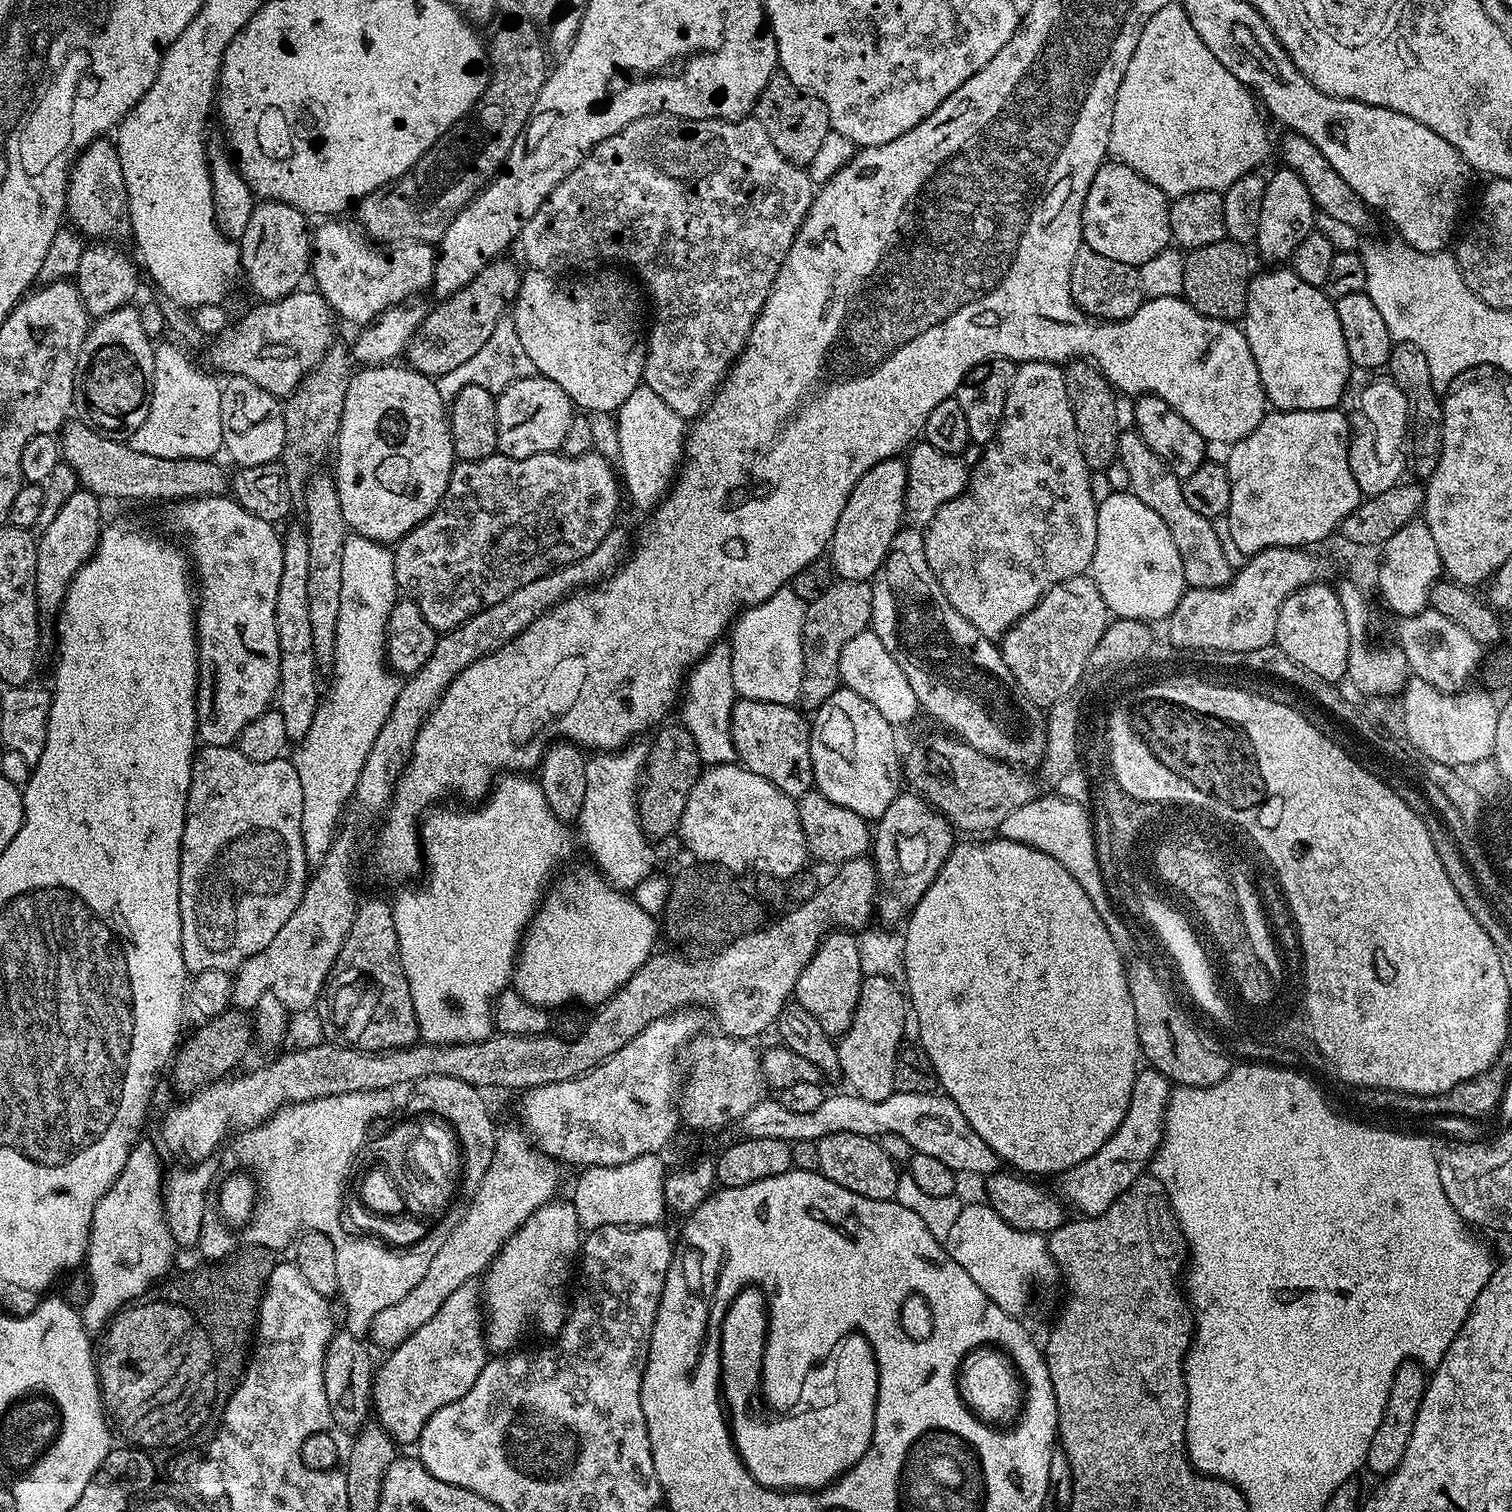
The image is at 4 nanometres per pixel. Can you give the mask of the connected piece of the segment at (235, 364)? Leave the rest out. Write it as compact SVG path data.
M315 290L304 291L291 292L281 300L257 303L257 308L246 313L237 328L225 327L211 341L212 349L208 352L215 371L248 378L279 398L291 396L337 339L338 317L324 295Z

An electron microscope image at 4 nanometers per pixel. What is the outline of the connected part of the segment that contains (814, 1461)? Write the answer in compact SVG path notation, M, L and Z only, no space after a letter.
M755 1286L744 1288L732 1299L720 1327L720 1387L722 1400L730 1417L732 1443L736 1445L736 1453L748 1473L771 1491L825 1489L854 1467L872 1444L878 1382L877 1360L874 1358L873 1348L863 1335L854 1338L856 1356L846 1356L846 1372L842 1374L842 1382L834 1378L832 1366L828 1366L828 1370L824 1372L812 1372L818 1388L810 1388L812 1392L808 1390L802 1397L804 1412L796 1410L791 1414L752 1416L752 1403L759 1392L761 1395L762 1377L766 1372L764 1347L767 1337L768 1306L764 1294Z

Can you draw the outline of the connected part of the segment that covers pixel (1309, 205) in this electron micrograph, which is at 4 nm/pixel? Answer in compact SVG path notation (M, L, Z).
M1280 166L1273 176L1267 177L1266 194L1262 194L1262 215L1258 221L1258 234L1254 241L1262 255L1272 262L1291 261L1294 250L1298 250L1302 238L1314 231L1312 224L1318 217L1316 204L1310 198L1310 190L1302 183L1302 178L1294 174L1294 170Z

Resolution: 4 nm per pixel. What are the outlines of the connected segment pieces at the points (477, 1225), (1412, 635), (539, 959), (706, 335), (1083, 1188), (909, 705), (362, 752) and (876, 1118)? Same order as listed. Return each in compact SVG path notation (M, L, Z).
M501 1131L496 1138L496 1153L490 1162L490 1170L486 1170L486 1178L482 1178L478 1190L470 1198L472 1205L463 1209L458 1226L450 1230L450 1238L446 1238L438 1254L434 1254L426 1269L426 1278L422 1278L402 1302L386 1306L386 1310L374 1316L367 1330L367 1335L372 1336L371 1343L383 1350L396 1348L410 1338L418 1326L426 1326L458 1286L487 1272L501 1246L523 1226L526 1218L559 1193L556 1191L560 1188L560 1172L561 1165L545 1156L523 1131Z
M1430 607L1417 616L1403 617L1399 623L1395 643L1405 652L1413 677L1430 683L1443 693L1456 694L1469 687L1468 679L1475 674L1476 667L1480 664L1482 645L1474 642L1474 638L1470 638L1462 626L1450 622L1450 618L1445 618Z
M591 867L588 868L576 868L573 872L566 873L561 880L560 877L553 879L544 899L540 902L539 908L536 909L536 914L532 917L532 922L528 925L528 931L525 932L524 939L520 945L514 969L514 990L518 994L522 994L522 998L526 1002L530 1002L539 1008L555 1010L555 1008L562 1007L563 1004L572 1004L575 1000L580 1004L592 1004L591 1006L603 1004L648 961L648 957L653 955L654 949L657 947L657 945L655 946L656 932L658 936L657 917L646 914L646 910L642 910L642 906L638 906L638 902L634 902L631 895L625 894L619 888L613 888L599 871L593 870Z
M650 114L646 118L638 118L638 122L630 122L630 126L622 126L618 134L610 134L594 150L590 150L584 161L548 195L546 202L538 206L534 218L525 222L524 229L518 237L518 248L524 251L528 259L527 267L538 272L564 274L567 268L576 268L579 264L588 264L591 260L617 260L620 264L633 264L638 271L644 272L644 280L648 283L648 292L652 295L652 308L656 311L656 325L646 332L646 363L644 365L643 383L674 414L685 418L695 418L712 403L717 388L724 382L728 369L740 356L744 343L748 340L750 330L766 302L772 289L774 278L806 218L812 205L814 185L812 177L801 165L792 164L782 154L778 154L778 146L770 142L770 134L762 130L762 122L754 118L743 120L687 120L681 116Z
M1144 1066L1137 1071L1126 1118L1102 1150L1086 1158L1086 1162L1078 1162L1078 1166L1055 1173L1054 1191L1069 1209L1077 1208L1080 1211L1077 1213L1084 1218L1102 1214L1139 1176L1145 1175L1164 1139L1164 1115L1172 1089L1173 1085L1157 1068Z
M871 630L854 634L854 638L850 638L842 648L840 682L843 687L854 690L854 694L862 694L862 698L866 698L866 702L870 702L870 706L874 706L874 710L878 710L878 714L882 714L882 718L886 718L886 722L893 726L910 723L916 712L921 711L918 698L914 698L914 689L910 687L906 674L902 674L902 666L894 662L890 650L882 646Z
M348 535L342 553L342 602L338 602L338 634L330 669L332 689L329 692L327 689L314 714L314 722L310 722L310 730L306 730L306 738L299 740L295 745L296 753L290 756L302 781L302 842L306 862L312 870L322 866L330 850L332 838L338 831L338 821L354 794L354 786L358 786L362 766L366 766L366 754L370 754L370 746L374 746L378 730L382 730L386 718L390 718L390 710L394 710L394 702L400 693L401 677L389 669L384 654L390 610L397 599L393 549L365 536Z
M843 1091L837 1096L825 1095L822 1106L809 1110L807 1114L794 1114L794 1110L786 1110L778 1098L760 1100L758 1106L742 1114L738 1121L739 1135L744 1138L778 1138L795 1142L818 1141L826 1134L858 1134L879 1138L889 1132L906 1138L913 1152L930 1154L946 1162L946 1166L950 1166L957 1174L973 1172L979 1178L987 1178L1001 1171L1002 1161L998 1153L982 1142L978 1130L966 1122L966 1114L958 1110L956 1103L939 1091L930 1094L902 1094L895 1091L882 1102L870 1102L851 1091Z

